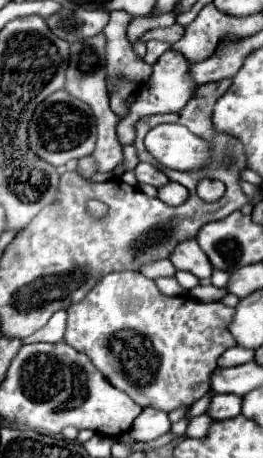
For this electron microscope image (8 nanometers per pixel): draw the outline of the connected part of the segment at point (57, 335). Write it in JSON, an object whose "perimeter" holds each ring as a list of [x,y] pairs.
{"perimeter":[[[56,311],[50,321],[38,329],[34,335],[26,337],[24,343],[38,343],[38,341],[44,341],[44,343],[60,343],[64,341],[64,331],[66,331],[66,311]]]}

